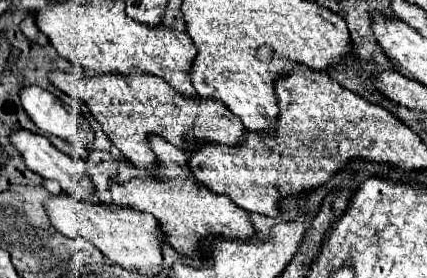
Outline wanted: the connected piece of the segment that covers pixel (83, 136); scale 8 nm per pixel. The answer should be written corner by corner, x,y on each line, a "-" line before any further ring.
22,86
20,100
26,114
40,130
70,142
80,152
80,156
88,152
94,130
90,128
86,118
70,114
58,102
58,98
42,86

